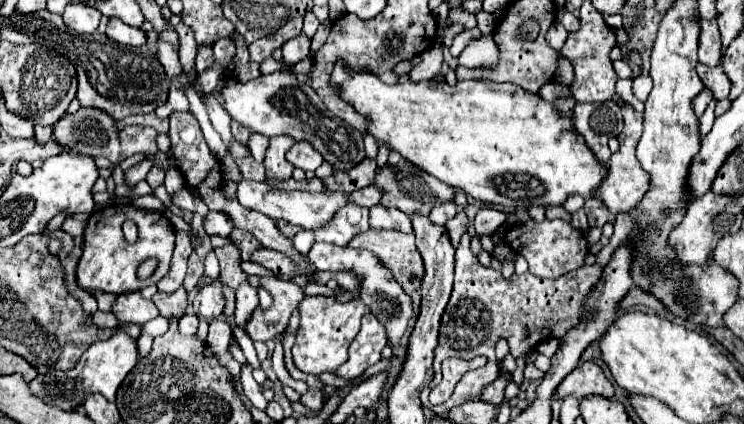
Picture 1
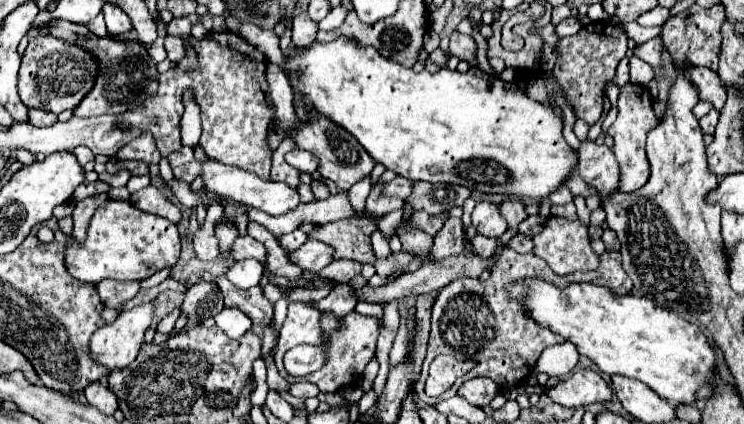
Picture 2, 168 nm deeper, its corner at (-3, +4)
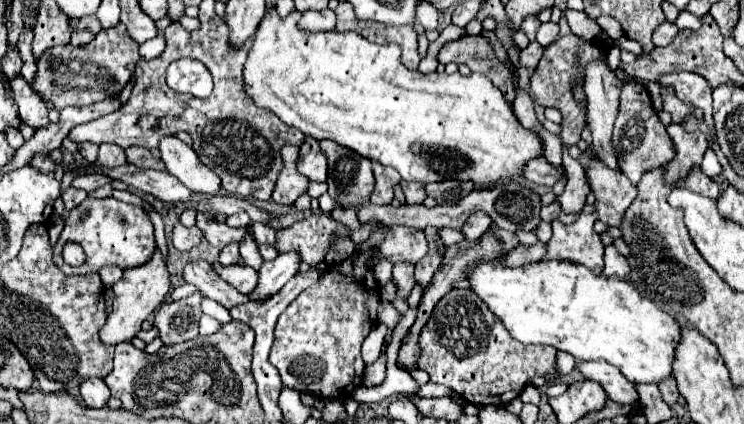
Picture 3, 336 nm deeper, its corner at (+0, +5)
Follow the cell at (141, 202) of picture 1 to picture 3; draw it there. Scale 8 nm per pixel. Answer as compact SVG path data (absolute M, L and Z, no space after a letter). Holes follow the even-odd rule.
M181 222L175 226L173 230L173 246L177 250L191 250L193 246L197 246L201 242L203 234L197 230L197 226L193 228L185 228Z

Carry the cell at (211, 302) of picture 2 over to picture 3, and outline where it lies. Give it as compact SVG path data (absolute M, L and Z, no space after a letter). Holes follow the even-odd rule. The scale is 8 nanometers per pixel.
M197 292L185 300L169 302L157 310L153 326L159 330L159 338L163 346L187 342L197 336L199 318L203 314L199 308L201 300L203 296Z

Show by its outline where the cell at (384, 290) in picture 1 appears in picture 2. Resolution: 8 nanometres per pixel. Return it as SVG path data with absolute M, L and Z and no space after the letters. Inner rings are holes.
M308 239L298 251L290 253L288 259L292 263L296 263L300 269L320 271L328 263L334 261L334 255L332 255L332 247L328 247L326 243L322 243L318 239Z

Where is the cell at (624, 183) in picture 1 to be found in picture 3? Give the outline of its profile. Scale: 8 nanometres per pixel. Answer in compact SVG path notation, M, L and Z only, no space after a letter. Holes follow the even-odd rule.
M631 82L623 86L621 92L621 104L619 104L619 116L615 120L615 132L613 132L613 146L619 152L619 166L621 172L627 174L627 178L633 184L639 184L641 176L645 174L645 160L659 160L659 168L675 158L675 146L661 124L657 112L651 106L651 96L643 84Z

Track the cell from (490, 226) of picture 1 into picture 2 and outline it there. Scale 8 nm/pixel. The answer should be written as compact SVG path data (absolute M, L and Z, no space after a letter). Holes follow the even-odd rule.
M482 201L476 205L472 213L472 225L484 237L500 237L508 229L504 223L504 217L500 215L498 205L488 201Z

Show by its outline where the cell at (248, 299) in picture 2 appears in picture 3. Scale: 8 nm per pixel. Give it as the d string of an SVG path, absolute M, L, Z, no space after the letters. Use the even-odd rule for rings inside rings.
M195 260L189 262L183 270L183 278L187 284L193 284L201 294L205 294L207 298L219 302L225 308L233 308L237 304L245 304L249 302L249 298L241 292L237 292L237 288L233 288L231 284L227 284L225 280L221 280L209 266L207 260Z

